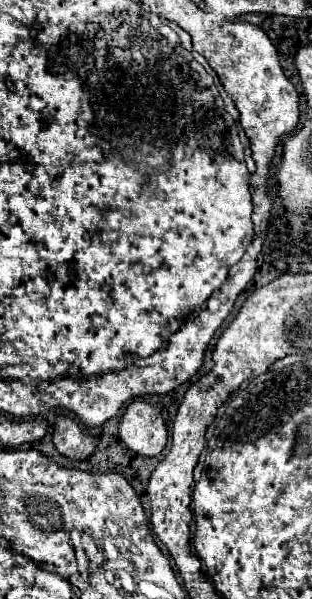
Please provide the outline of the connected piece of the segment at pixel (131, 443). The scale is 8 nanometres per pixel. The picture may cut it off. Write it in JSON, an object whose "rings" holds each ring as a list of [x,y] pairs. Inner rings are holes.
{"rings":[[[133,400],[119,422],[119,436],[129,450],[141,456],[157,456],[167,444],[167,428],[161,410],[143,400]]]}

